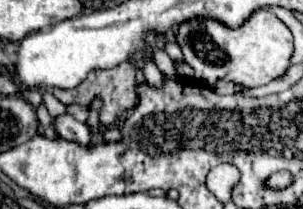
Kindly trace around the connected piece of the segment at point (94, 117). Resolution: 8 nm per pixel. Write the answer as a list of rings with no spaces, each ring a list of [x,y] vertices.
[[[94,99],[92,101],[92,105],[90,105],[90,117],[88,117],[88,129],[90,129],[90,133],[94,135],[94,133],[98,133],[100,131],[100,121],[98,121],[98,109],[100,109],[100,99]]]

